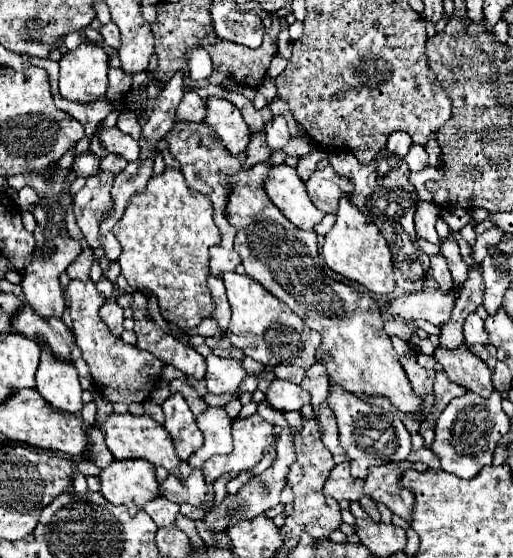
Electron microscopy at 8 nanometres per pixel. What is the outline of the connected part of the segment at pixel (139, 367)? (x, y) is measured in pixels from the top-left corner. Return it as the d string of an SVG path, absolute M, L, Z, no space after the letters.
M71 280L68 284L68 296L70 296L70 316L74 324L72 330L76 336L76 344L82 350L82 358L90 366L90 374L94 378L96 388L110 402L124 402L124 404L146 402L158 378L162 376L164 362L152 356L150 352L142 352L136 346L124 344L120 338L116 338L110 332L110 328L102 322L98 314L98 310L106 302L106 296L96 290L91 280L87 282Z

